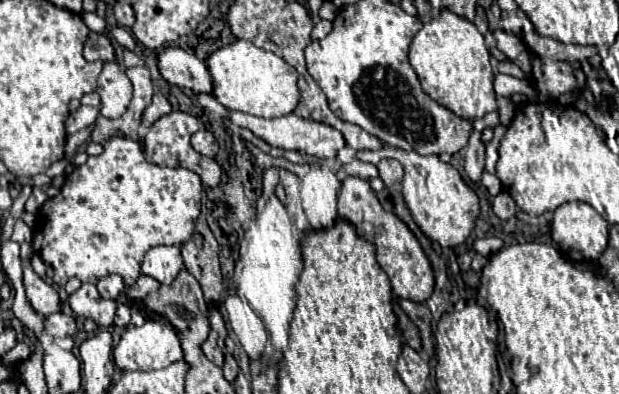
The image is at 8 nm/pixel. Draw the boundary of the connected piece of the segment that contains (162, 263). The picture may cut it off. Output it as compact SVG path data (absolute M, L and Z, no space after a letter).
M180 246L150 248L142 262L142 274L158 280L160 284L170 284L182 268L184 262L180 256Z

